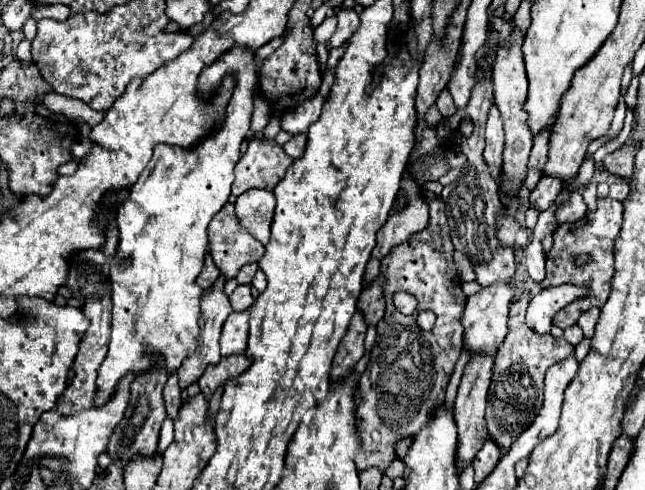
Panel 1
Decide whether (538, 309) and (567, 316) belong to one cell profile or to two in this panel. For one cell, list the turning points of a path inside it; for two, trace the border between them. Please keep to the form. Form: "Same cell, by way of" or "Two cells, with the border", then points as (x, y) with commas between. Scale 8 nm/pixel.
Two cells, with the border (544, 289), (555, 285), (571, 284), (580, 286), (586, 291), (584, 297), (575, 299), (572, 303), (564, 306), (555, 315), (552, 324)

